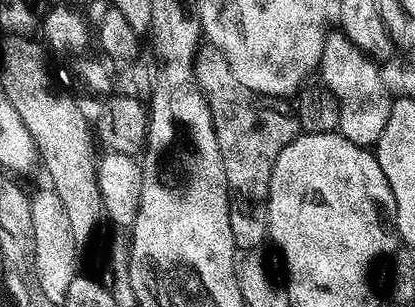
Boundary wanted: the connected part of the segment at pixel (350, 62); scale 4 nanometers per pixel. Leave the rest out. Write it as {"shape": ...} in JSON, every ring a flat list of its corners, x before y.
{"shape":[[341,31,330,32,323,43,323,55,319,66,320,80,339,99,339,132,342,137,346,137,351,143,362,147,376,146,377,140,383,135,383,127,387,127,387,119,391,115,391,107,394,98,389,97,389,89,385,86,385,81,381,78,378,64,372,57,367,57,351,39,345,37]]}

